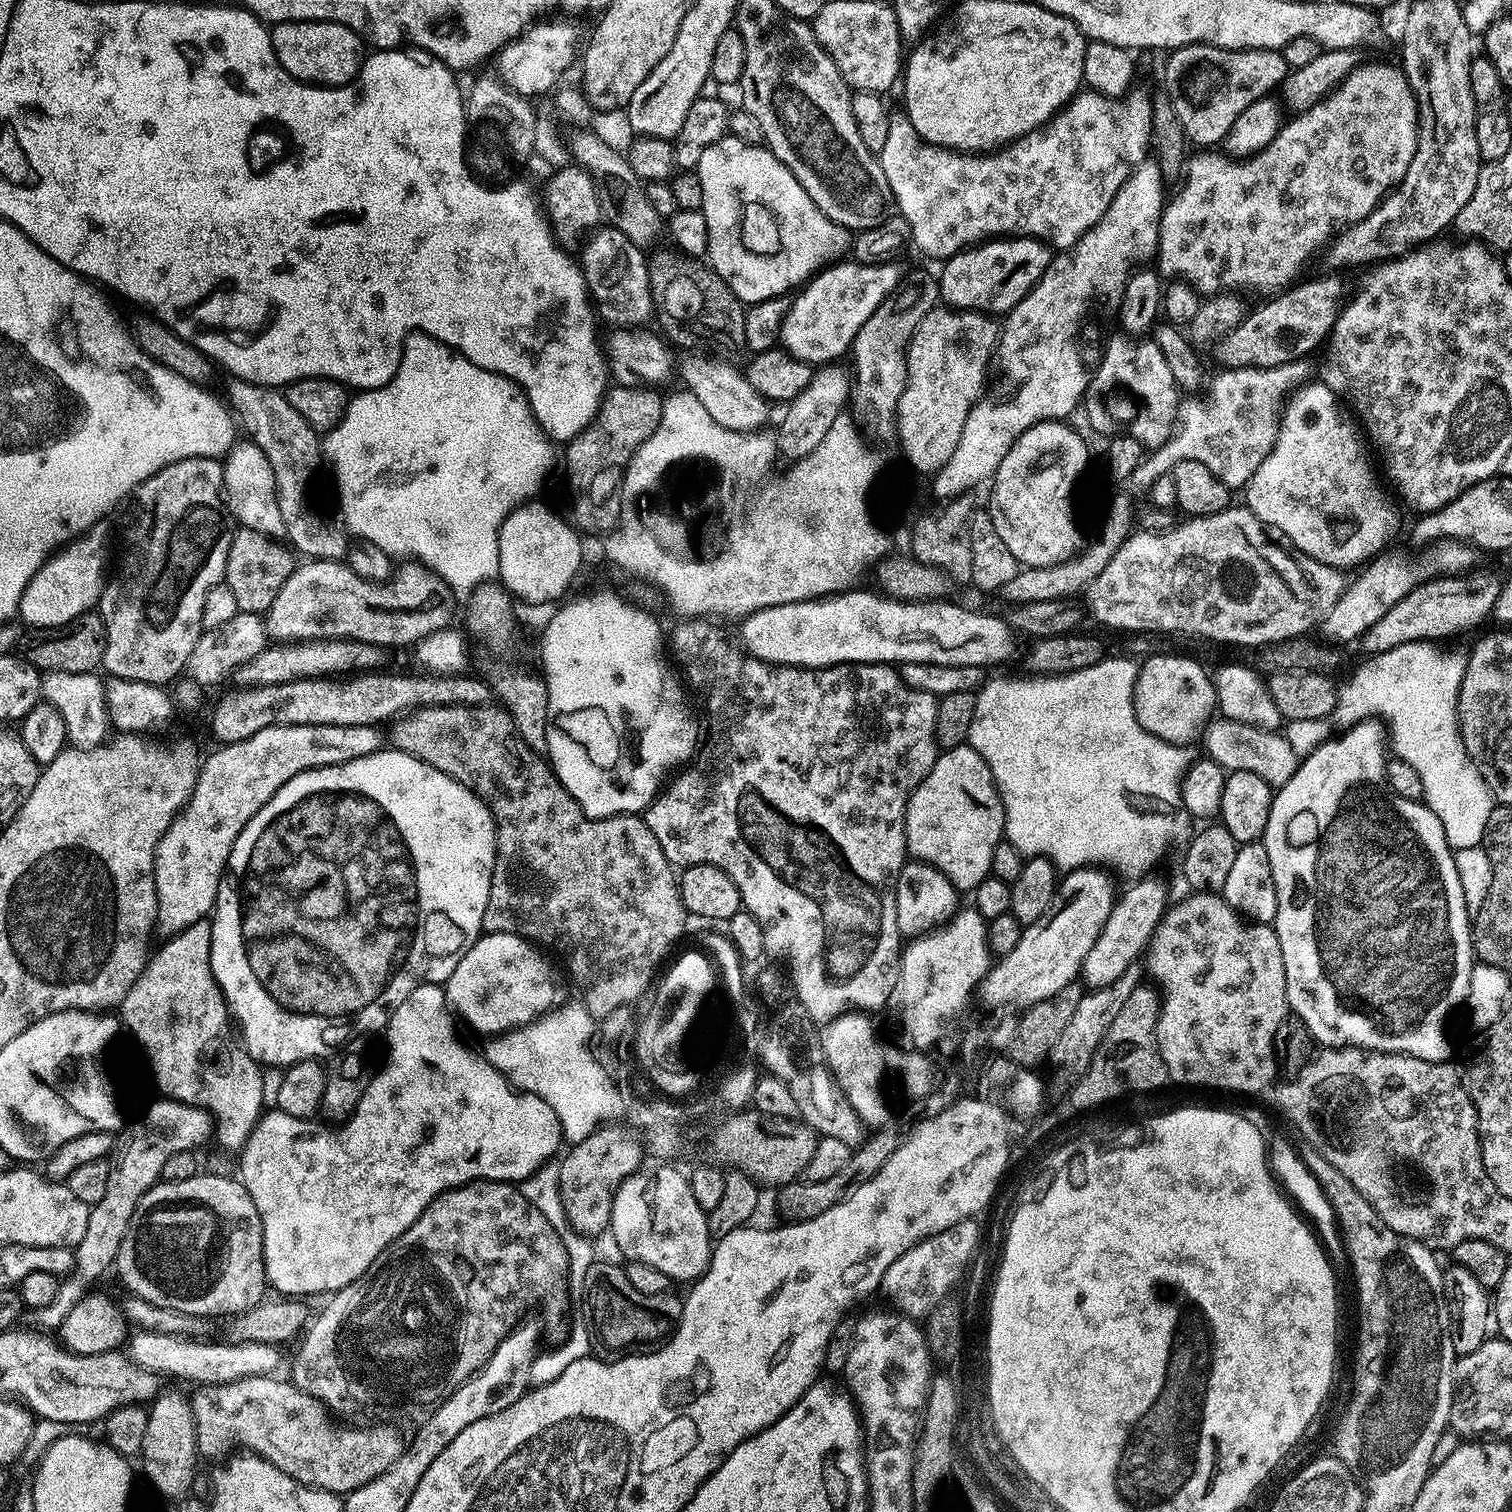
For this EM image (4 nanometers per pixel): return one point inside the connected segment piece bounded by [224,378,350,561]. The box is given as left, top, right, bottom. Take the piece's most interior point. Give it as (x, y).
(289, 442)

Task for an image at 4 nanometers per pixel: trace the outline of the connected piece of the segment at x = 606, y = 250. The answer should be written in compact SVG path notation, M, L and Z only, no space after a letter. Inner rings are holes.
M597 229L584 244L578 263L588 283L591 299L598 305L598 316L620 330L636 330L654 316L654 288L650 283L650 268L644 265L645 253L635 244L621 244L615 229ZM653 292L653 296L652 296ZM653 300L653 304L652 304ZM600 303L600 308L599 304Z

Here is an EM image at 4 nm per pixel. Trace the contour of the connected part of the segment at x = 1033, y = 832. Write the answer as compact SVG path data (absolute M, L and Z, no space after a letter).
M1115 654L1109 655L1107 658L1100 660L1097 664L1091 664L1089 668L1079 668L1076 672L1066 672L1063 674L1028 674L1025 675L1025 680L992 680L983 685L975 693L975 704L973 706L973 712L971 720L967 728L967 739L966 743L968 747L973 748L975 752L983 758L986 766L990 770L992 775L992 781L996 784L996 790L1000 795L1000 802L1004 807L1004 836L1021 852L1021 857L1031 858L1033 856L1044 856L1050 861L1055 868L1057 868L1061 873L1067 874L1073 872L1075 868L1080 868L1083 870L1091 869L1093 866L1103 866L1105 869L1111 870L1117 877L1125 876L1125 881L1135 882L1138 880L1143 880L1149 875L1148 872L1160 859L1164 856L1164 851L1168 848L1168 843L1172 840L1172 835L1176 832L1176 811L1179 813L1182 808L1182 777L1185 772L1188 763L1192 760L1191 747L1181 746L1178 744L1171 744L1166 742L1162 738L1158 738L1154 734L1150 734L1145 728L1138 722L1138 718L1134 714L1132 709L1132 687L1136 681L1136 673L1138 671L1137 661L1127 660L1124 656L1115 656Z

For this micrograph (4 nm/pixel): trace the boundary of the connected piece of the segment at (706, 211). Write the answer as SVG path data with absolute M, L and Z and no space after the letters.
M725 134L720 140L704 146L697 156L700 157L696 160L694 173L700 179L699 211L704 214L708 231L706 256L712 271L720 275L727 291L733 292L745 305L783 297L787 288L795 289L811 277L823 262L835 261L843 248L845 251L845 229L814 206L810 194L802 190L798 178L794 178L787 165L767 147L747 144L737 136Z

